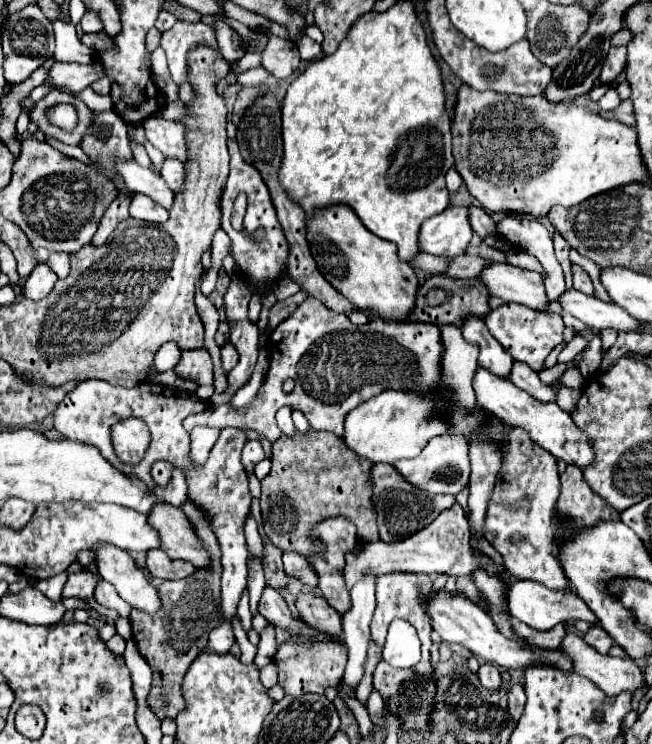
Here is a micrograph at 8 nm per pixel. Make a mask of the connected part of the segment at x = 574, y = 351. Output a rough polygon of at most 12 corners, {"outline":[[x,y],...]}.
{"outline":[[575,336],[558,356],[557,363],[569,363],[587,341]]}

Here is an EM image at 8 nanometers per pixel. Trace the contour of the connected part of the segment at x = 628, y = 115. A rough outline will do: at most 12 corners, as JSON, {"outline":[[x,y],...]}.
{"outline":[[622,101],[612,111],[600,111],[602,117],[634,125],[632,105]]}

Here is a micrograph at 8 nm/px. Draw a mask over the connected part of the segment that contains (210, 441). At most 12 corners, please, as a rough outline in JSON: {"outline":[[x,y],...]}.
{"outline":[[198,427],[190,433],[190,461],[198,469],[218,441],[220,431]]}

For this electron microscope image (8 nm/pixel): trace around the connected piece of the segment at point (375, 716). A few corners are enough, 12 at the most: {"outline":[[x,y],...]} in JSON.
{"outline":[[372,691],[366,709],[372,723],[382,727],[384,701]]}

